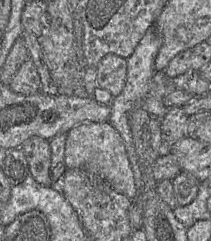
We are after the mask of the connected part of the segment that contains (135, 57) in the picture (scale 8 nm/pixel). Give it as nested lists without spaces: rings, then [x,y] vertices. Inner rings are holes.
[[[151,26],[138,42],[133,53],[126,59],[127,60],[127,76],[125,86],[122,92],[114,97],[111,105],[111,113],[108,122],[117,130],[120,134],[125,150],[130,162],[130,166],[134,176],[134,182],[138,189],[138,195],[143,191],[143,178],[142,171],[139,166],[138,156],[135,150],[131,129],[129,125],[130,113],[144,100],[147,96],[152,82],[152,77],[155,71],[155,58],[162,45],[162,36],[156,30],[155,26]]]

